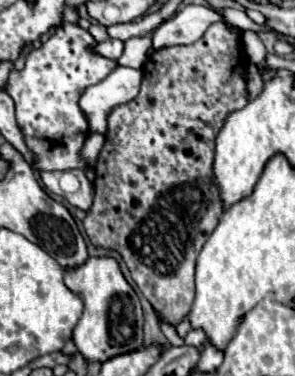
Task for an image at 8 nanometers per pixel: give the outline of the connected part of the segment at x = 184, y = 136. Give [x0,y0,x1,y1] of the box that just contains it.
[84,22,248,324]

